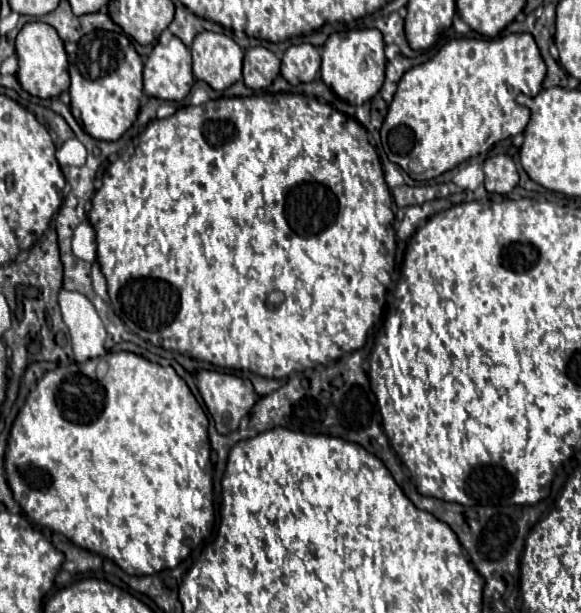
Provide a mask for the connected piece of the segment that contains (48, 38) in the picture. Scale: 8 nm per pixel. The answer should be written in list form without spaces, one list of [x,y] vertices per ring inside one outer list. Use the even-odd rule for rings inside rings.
[[[29,22],[17,34],[17,56],[19,70],[17,80],[25,92],[37,98],[57,98],[61,92],[69,88],[69,72],[67,72],[67,52],[63,48],[63,40],[45,22]]]

